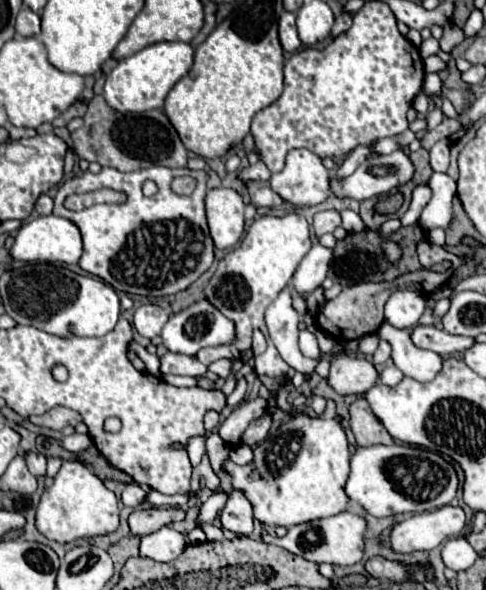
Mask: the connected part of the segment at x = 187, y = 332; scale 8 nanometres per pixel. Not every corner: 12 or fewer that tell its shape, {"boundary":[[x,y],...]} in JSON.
{"boundary":[[206,298],[178,310],[162,330],[170,352],[234,342],[234,322]]}

